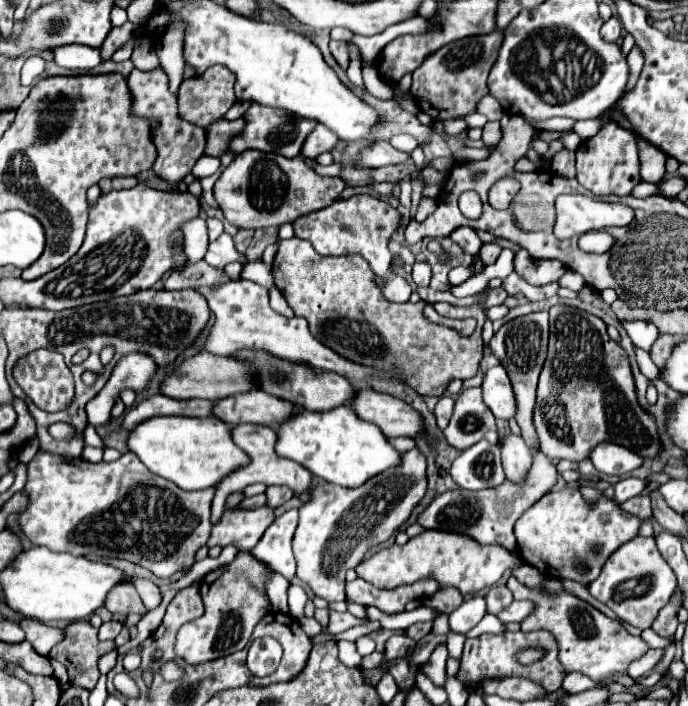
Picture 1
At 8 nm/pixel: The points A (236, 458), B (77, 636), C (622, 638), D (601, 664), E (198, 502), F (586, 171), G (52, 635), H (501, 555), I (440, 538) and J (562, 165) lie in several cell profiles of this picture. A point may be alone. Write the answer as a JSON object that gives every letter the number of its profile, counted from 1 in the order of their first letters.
{"A":1,"B":2,"C":3,"D":3,"E":4,"F":5,"G":6,"H":7,"I":7,"J":8}

